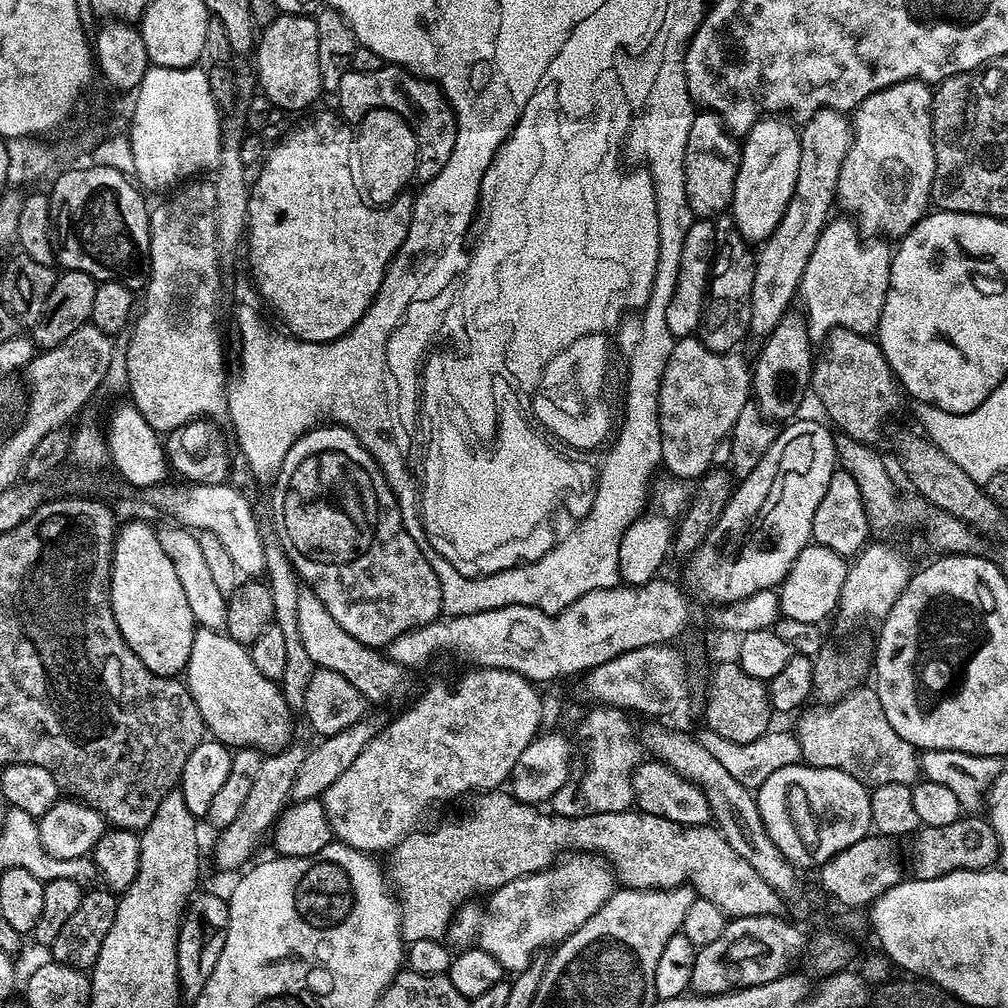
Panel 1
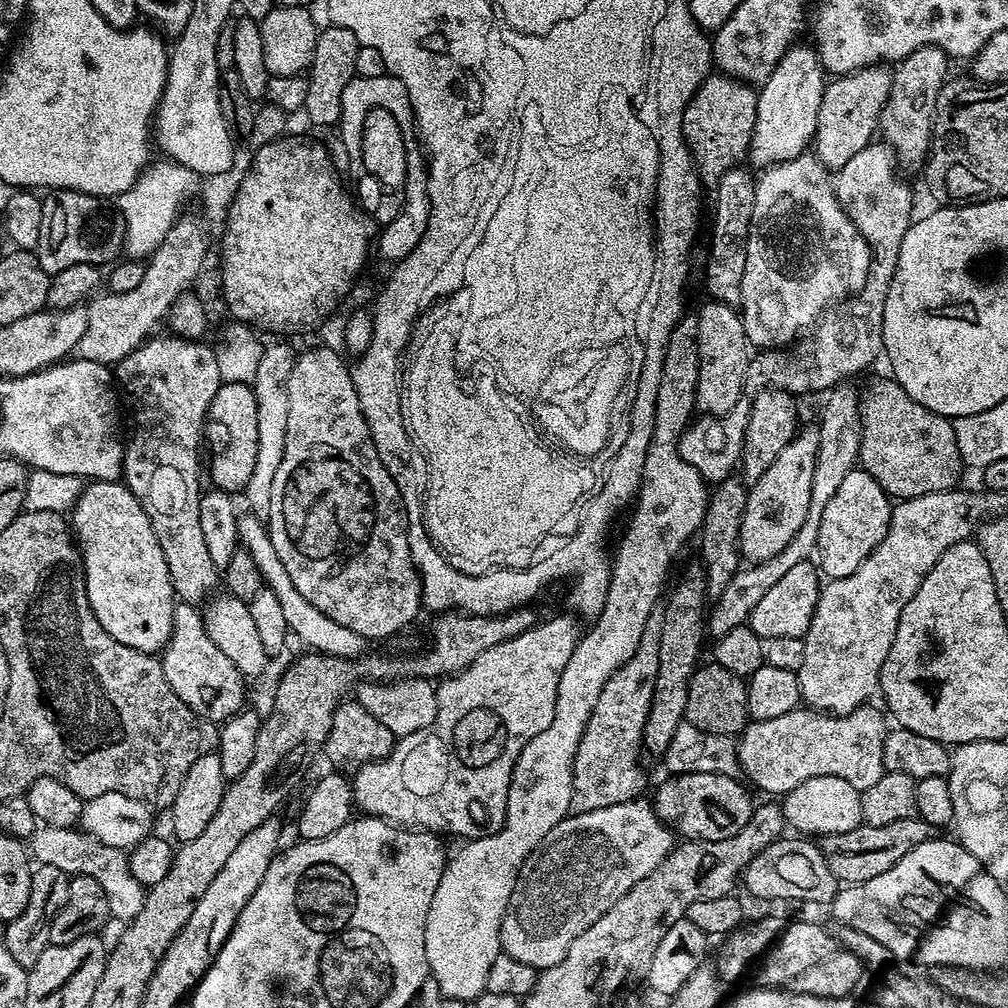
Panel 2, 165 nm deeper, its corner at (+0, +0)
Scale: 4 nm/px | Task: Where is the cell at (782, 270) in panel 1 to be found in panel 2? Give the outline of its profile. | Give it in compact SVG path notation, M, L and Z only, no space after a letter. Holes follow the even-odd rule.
M872 64L856 72L837 75L825 83L822 106L818 106L818 131L814 137L815 143L820 143L820 149L815 149L814 154L823 164L836 168L846 166L846 162L864 148L866 141L877 135L880 111L890 94L892 73L891 67Z

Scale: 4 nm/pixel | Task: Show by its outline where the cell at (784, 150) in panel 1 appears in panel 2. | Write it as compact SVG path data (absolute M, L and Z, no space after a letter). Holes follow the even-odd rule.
M801 42L786 49L776 68L756 93L758 118L754 122L750 160L753 165L780 164L795 156L801 156L809 143L813 143L818 131L818 106L822 106L822 94L826 83L826 69L820 62L815 47L808 48Z

